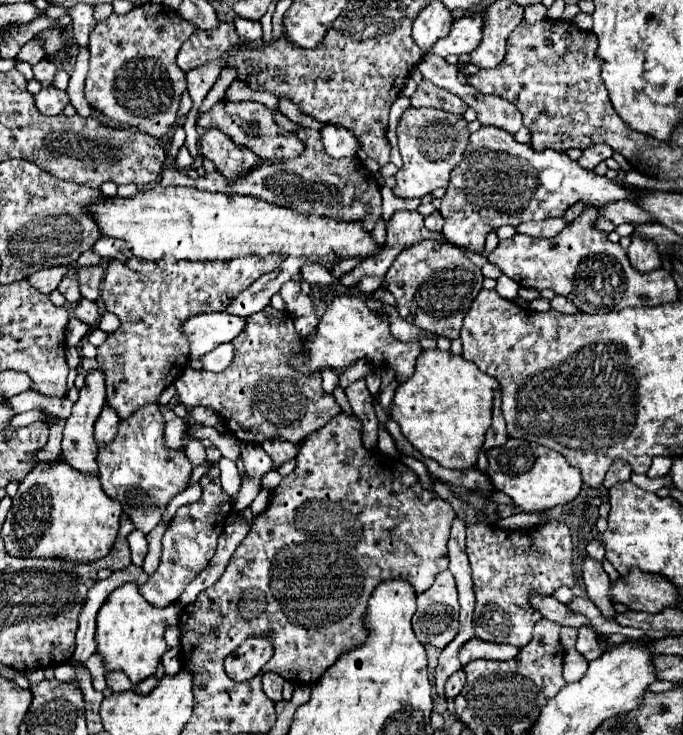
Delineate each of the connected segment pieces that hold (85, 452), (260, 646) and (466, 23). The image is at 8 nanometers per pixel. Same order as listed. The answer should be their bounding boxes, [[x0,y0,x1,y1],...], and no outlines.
[[62,370,106,476],[224,636,272,682],[430,12,484,58]]

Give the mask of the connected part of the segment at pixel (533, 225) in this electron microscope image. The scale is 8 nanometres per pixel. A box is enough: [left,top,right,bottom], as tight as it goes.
[516,218,566,238]

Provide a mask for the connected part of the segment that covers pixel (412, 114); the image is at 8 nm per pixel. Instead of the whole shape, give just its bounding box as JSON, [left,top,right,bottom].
[394,108,468,198]

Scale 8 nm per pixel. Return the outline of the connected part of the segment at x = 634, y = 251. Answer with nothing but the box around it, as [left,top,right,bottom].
[628,236,662,272]

